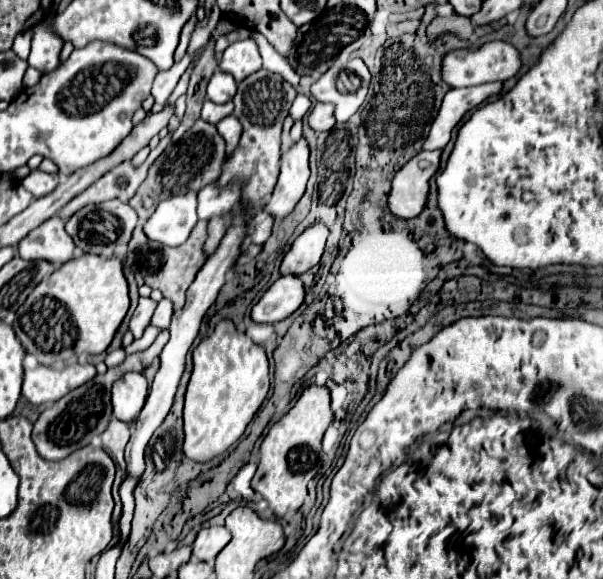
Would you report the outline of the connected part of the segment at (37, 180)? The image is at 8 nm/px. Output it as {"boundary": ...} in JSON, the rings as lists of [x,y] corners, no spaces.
{"boundary":[[[36,169],[28,177],[22,179],[22,187],[26,191],[30,191],[34,195],[34,199],[38,199],[38,197],[44,197],[50,191],[54,191],[56,185],[58,185],[58,181],[60,181],[58,173],[44,173],[44,171]]]}

